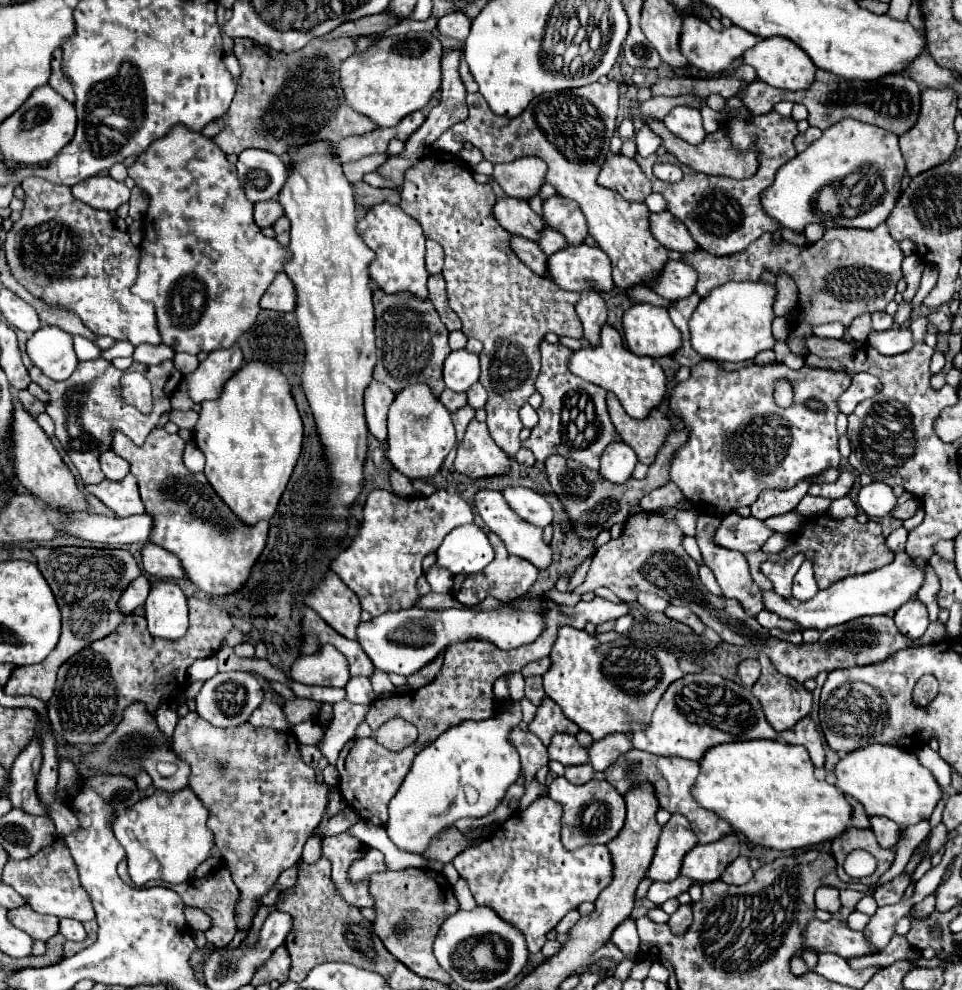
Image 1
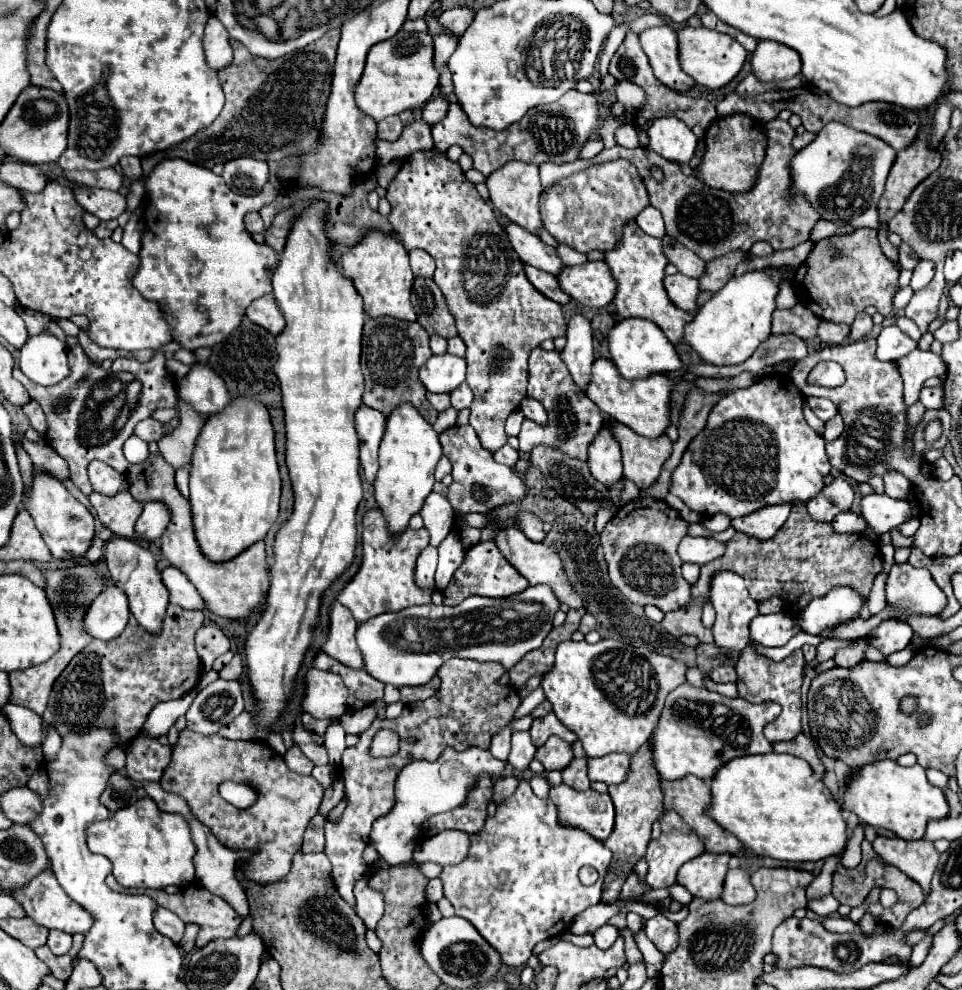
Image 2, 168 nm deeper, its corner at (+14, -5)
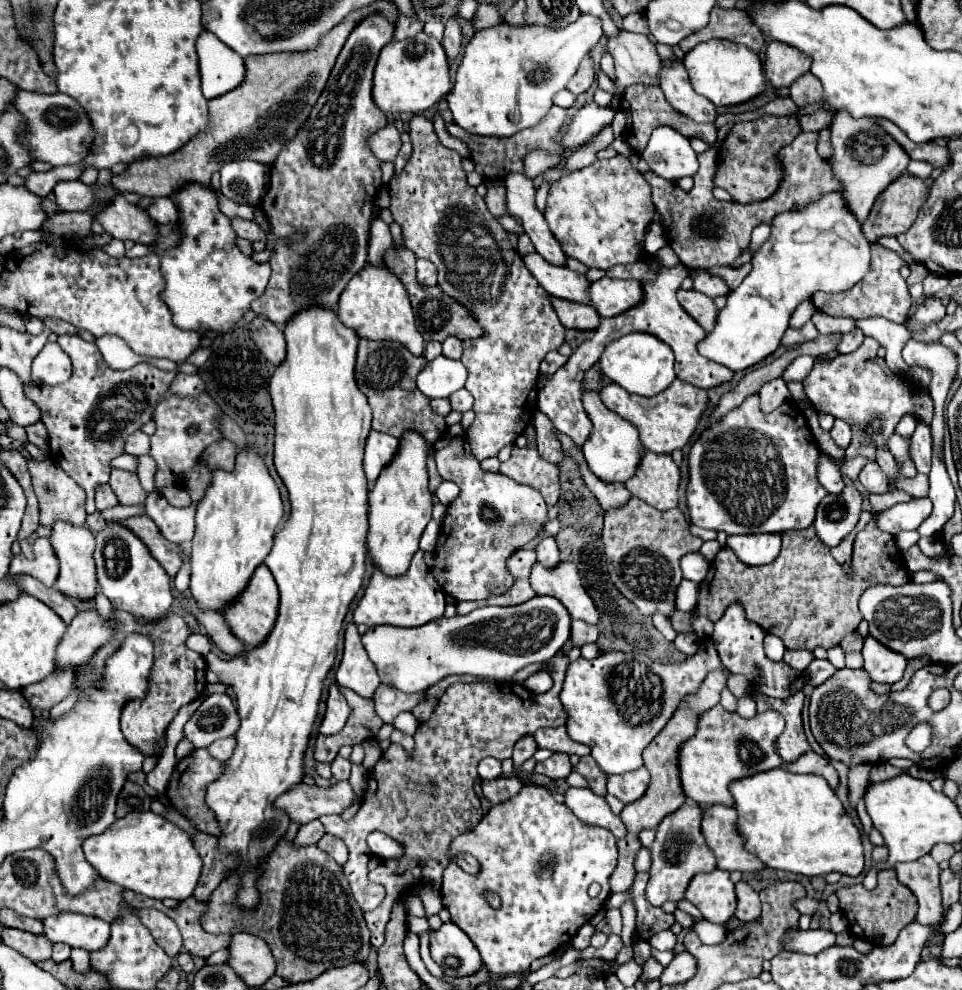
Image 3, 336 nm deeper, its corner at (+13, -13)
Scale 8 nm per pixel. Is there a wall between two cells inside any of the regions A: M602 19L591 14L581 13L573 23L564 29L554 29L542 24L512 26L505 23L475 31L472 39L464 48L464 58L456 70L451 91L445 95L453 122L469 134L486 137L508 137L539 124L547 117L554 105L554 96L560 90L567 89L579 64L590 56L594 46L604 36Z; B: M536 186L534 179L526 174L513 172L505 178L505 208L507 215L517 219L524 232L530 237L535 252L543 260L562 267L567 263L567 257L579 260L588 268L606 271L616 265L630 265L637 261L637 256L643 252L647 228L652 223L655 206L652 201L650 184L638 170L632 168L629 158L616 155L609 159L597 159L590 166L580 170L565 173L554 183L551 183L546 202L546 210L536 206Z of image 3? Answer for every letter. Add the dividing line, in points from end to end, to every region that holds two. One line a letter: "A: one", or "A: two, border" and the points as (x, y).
A: one
B: two, border (543, 212), (549, 231), (560, 245), (566, 257)

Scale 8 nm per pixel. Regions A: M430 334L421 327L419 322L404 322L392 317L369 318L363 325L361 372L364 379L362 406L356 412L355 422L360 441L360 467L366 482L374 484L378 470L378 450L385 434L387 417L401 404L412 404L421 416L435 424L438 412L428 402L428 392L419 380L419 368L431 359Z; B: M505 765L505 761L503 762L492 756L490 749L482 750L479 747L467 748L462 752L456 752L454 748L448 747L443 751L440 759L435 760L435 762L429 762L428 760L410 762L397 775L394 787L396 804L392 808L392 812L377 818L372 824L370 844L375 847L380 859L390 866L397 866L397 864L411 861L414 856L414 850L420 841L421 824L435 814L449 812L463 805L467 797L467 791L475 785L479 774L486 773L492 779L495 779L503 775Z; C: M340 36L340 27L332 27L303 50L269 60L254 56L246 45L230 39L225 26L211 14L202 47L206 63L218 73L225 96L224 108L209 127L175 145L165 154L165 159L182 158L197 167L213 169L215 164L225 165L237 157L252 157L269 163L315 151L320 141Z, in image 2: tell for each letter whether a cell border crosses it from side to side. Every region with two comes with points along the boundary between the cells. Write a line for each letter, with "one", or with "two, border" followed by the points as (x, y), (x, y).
A: two, border (362, 405), (372, 407), (386, 417)
B: one
C: two, border (230, 39), (229, 42), (233, 52), (232, 59), (228, 66), (218, 73)

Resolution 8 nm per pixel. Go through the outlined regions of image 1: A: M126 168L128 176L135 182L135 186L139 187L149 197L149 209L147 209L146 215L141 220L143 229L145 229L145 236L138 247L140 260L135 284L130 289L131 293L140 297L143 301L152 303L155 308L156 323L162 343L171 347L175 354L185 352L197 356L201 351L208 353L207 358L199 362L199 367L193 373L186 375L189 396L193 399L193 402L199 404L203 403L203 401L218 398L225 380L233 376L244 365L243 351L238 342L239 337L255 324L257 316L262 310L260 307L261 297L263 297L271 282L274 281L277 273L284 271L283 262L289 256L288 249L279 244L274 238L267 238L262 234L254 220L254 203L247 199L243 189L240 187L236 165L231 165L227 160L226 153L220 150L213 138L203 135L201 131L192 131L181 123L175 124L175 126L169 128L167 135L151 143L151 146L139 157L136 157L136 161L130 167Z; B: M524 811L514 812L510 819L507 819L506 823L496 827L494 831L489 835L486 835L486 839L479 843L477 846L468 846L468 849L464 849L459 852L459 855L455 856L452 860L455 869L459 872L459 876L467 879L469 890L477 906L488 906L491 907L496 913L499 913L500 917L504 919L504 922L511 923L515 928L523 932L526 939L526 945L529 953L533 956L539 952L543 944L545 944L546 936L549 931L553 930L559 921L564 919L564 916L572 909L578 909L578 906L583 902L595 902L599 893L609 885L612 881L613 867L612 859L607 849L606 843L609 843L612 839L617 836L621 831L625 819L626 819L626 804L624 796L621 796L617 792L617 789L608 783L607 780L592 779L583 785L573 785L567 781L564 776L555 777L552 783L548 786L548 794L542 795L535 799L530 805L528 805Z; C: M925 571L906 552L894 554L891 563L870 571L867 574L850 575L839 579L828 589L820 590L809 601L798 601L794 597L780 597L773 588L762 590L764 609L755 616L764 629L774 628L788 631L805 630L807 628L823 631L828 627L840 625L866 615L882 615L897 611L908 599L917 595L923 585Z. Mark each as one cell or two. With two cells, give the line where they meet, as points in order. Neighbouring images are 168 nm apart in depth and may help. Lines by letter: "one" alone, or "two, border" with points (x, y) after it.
A: two, border (237, 342), (226, 348), (216, 348), (208, 354)
B: two, border (548, 794), (561, 808), (559, 837), (560, 842), (567, 849), (597, 843), (605, 845)
C: two, border (764, 609), (791, 620), (799, 628)

